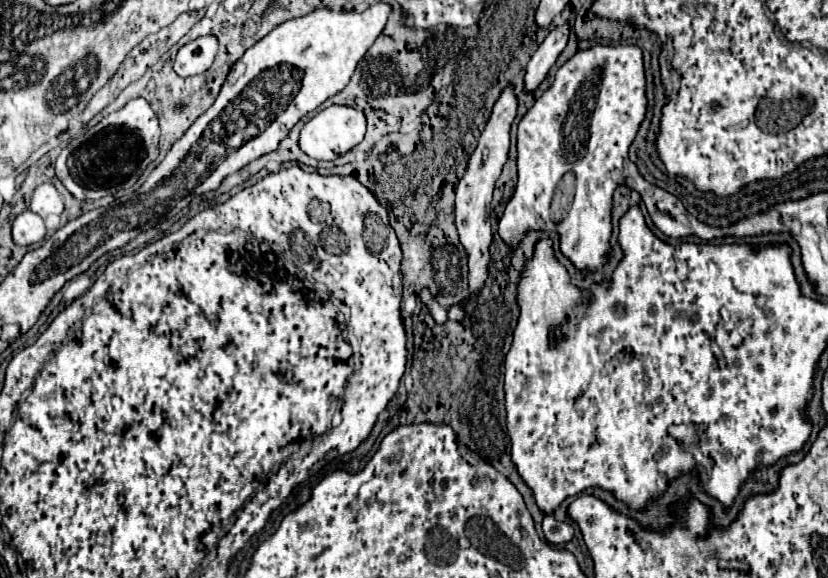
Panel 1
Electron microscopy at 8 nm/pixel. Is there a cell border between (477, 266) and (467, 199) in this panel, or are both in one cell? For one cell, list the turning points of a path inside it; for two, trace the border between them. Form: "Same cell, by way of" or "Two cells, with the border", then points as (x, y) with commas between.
Same cell, by way of (472, 228)

